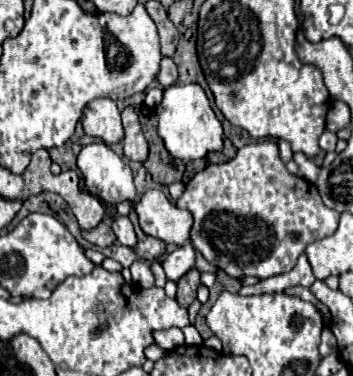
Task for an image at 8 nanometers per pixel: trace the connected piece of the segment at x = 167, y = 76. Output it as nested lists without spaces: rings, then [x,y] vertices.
[[[162,58],[162,66],[158,72],[158,82],[162,84],[162,88],[170,88],[178,82],[178,70],[176,64],[172,62],[172,58]]]

